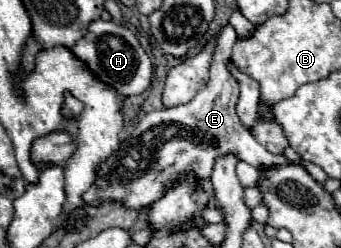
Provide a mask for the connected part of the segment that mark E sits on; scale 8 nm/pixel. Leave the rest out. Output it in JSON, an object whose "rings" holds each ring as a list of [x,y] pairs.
{"rings":[[[231,24],[223,26],[215,42],[207,86],[187,104],[145,114],[137,128],[123,138],[119,150],[101,164],[95,184],[87,190],[85,202],[89,206],[97,206],[105,200],[121,200],[127,208],[145,208],[163,196],[167,180],[175,180],[175,176],[183,176],[183,172],[195,172],[199,182],[209,180],[215,160],[223,154],[233,154],[255,168],[289,162],[285,156],[275,156],[263,148],[241,124],[235,112],[239,84],[227,70],[235,40],[235,28]]]}

